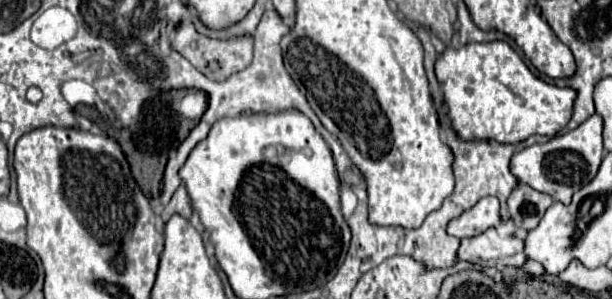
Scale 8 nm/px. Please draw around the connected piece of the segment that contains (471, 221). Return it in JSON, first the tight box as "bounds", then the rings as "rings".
{"bounds":[448,197,502,239],"rings":[[[484,197],[470,211],[466,211],[458,219],[450,221],[448,233],[464,239],[464,237],[480,235],[490,227],[498,227],[500,223],[502,223],[500,201],[496,197]]]}

